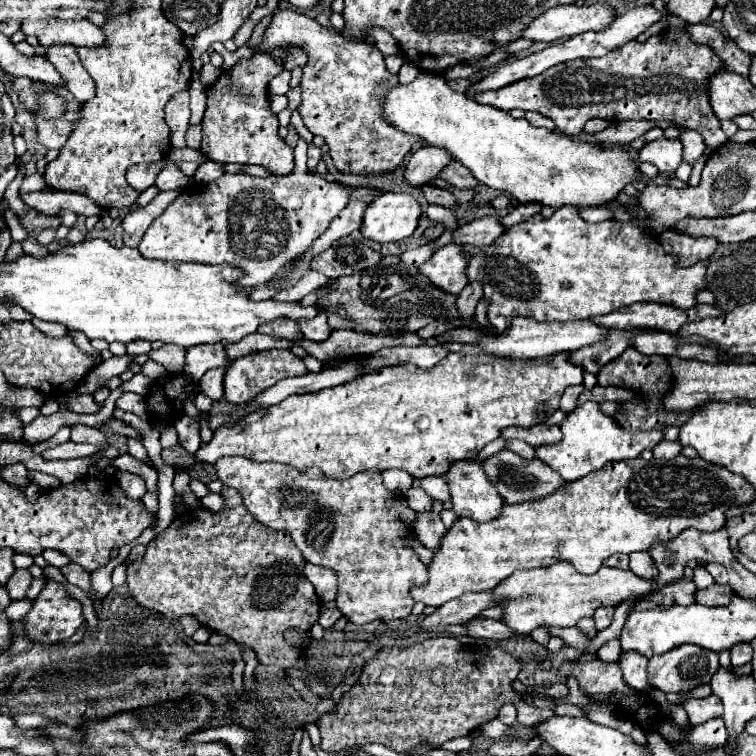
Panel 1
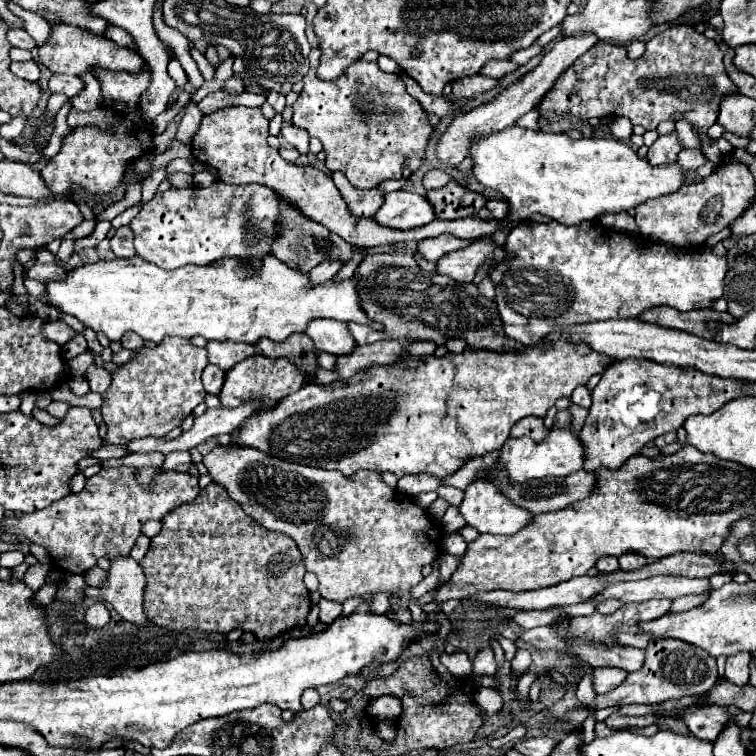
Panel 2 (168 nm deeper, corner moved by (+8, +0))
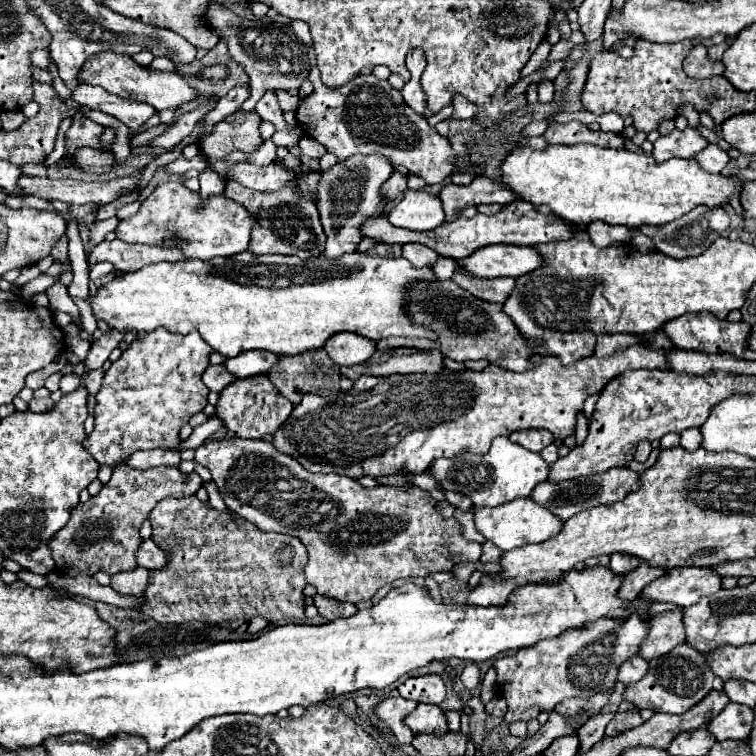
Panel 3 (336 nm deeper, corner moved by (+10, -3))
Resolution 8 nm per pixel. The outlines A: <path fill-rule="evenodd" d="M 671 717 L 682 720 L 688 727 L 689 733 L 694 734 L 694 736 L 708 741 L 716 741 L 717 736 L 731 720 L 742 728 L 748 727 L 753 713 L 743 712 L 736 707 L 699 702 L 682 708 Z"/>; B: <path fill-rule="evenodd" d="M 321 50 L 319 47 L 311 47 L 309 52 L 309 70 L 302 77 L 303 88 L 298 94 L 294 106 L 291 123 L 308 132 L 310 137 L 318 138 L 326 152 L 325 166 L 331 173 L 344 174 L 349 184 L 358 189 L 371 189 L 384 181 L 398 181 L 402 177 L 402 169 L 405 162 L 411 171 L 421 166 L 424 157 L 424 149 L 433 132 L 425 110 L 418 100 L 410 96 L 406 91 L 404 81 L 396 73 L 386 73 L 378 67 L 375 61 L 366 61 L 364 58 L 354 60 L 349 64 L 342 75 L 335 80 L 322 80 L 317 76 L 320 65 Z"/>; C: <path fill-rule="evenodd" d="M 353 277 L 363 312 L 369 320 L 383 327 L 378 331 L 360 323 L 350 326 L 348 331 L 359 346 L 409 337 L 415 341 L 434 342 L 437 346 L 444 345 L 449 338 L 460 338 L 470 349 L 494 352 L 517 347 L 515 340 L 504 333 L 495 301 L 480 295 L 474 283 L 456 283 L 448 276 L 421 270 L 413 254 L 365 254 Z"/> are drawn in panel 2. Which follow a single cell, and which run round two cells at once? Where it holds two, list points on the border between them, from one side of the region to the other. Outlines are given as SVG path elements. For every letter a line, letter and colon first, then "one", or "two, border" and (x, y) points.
A: one
B: one
C: one

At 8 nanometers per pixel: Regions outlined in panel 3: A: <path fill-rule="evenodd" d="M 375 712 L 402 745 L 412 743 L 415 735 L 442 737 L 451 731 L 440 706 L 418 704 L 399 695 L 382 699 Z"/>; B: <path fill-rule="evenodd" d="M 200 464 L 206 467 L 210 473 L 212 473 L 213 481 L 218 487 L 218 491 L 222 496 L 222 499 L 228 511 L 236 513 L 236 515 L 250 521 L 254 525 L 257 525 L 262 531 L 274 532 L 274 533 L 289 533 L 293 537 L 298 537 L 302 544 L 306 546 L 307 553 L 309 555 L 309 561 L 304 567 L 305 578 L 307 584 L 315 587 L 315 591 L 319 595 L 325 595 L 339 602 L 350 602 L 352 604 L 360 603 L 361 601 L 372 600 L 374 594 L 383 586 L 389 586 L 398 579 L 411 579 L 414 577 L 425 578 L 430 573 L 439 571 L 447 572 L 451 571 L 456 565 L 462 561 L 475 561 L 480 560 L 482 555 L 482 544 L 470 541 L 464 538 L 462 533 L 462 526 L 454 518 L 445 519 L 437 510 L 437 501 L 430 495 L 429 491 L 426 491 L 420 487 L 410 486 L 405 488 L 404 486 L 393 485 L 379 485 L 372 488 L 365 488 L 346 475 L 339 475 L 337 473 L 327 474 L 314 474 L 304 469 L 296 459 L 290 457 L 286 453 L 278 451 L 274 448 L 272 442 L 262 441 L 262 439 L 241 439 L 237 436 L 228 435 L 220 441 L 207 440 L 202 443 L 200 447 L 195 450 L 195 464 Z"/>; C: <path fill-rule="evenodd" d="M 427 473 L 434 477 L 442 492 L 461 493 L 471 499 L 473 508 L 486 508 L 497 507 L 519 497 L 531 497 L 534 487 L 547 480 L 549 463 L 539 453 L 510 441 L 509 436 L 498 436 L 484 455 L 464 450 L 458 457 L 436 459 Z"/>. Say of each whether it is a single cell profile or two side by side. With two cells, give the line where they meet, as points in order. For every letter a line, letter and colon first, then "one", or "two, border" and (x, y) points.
A: two, border (418, 704), (403, 719), (403, 722), (415, 734)
B: one
C: one

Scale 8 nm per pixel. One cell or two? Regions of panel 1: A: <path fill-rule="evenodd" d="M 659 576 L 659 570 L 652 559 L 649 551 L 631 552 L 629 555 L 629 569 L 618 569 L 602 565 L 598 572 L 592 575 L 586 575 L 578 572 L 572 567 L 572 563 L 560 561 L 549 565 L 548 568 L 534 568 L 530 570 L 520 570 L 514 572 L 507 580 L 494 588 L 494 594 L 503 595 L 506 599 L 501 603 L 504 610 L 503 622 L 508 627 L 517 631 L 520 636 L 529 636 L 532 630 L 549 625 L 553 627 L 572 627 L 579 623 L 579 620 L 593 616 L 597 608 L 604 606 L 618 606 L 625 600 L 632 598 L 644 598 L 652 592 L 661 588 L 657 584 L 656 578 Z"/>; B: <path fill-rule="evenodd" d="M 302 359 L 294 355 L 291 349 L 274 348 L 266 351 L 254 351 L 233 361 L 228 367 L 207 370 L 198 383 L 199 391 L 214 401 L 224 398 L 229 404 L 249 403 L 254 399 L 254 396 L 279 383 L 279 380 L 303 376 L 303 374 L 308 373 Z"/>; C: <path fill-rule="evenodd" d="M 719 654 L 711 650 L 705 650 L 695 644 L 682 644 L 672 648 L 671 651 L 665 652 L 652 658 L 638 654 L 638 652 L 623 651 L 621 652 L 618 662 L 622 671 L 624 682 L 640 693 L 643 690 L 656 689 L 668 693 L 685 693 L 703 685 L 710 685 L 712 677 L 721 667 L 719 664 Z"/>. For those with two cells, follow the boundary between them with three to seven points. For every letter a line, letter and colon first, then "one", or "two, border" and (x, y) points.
A: two, border (628, 569), (641, 577), (655, 579)
B: two, border (226, 367), (223, 376), (224, 397)
C: two, border (648, 659), (646, 662), (646, 673), (650, 688)

